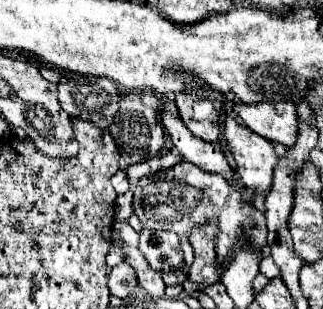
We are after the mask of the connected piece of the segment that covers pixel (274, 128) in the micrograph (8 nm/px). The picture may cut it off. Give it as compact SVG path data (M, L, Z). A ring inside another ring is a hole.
M236 102L232 108L250 130L264 136L266 140L276 140L284 146L292 146L296 142L298 116L292 102Z

